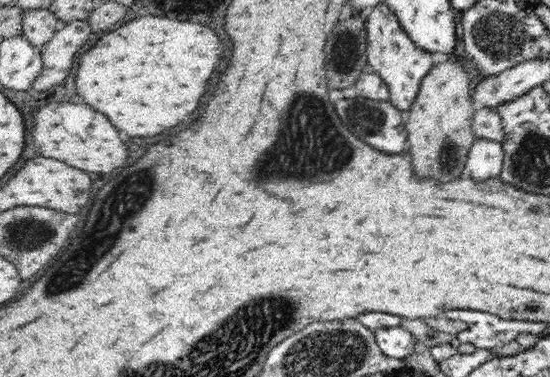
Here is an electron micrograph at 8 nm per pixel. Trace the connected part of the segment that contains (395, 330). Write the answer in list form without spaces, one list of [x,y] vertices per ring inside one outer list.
[[[400,325],[383,329],[372,330],[379,349],[385,356],[407,361],[415,347],[415,337]]]

